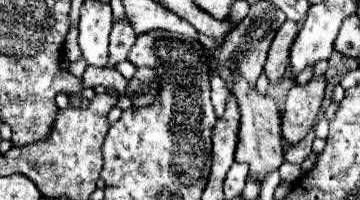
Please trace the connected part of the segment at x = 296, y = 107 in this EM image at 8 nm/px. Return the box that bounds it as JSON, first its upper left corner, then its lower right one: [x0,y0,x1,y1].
[282,75,326,143]

